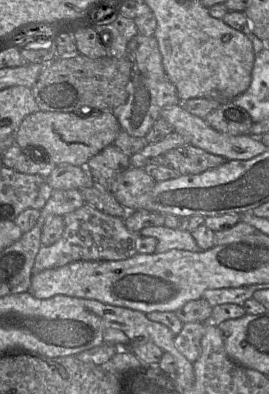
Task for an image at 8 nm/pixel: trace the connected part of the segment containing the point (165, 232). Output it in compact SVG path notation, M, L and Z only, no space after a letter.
M149 226L143 228L140 235L157 239L156 253L164 253L173 249L191 252L202 251L188 230L173 229L166 226Z

